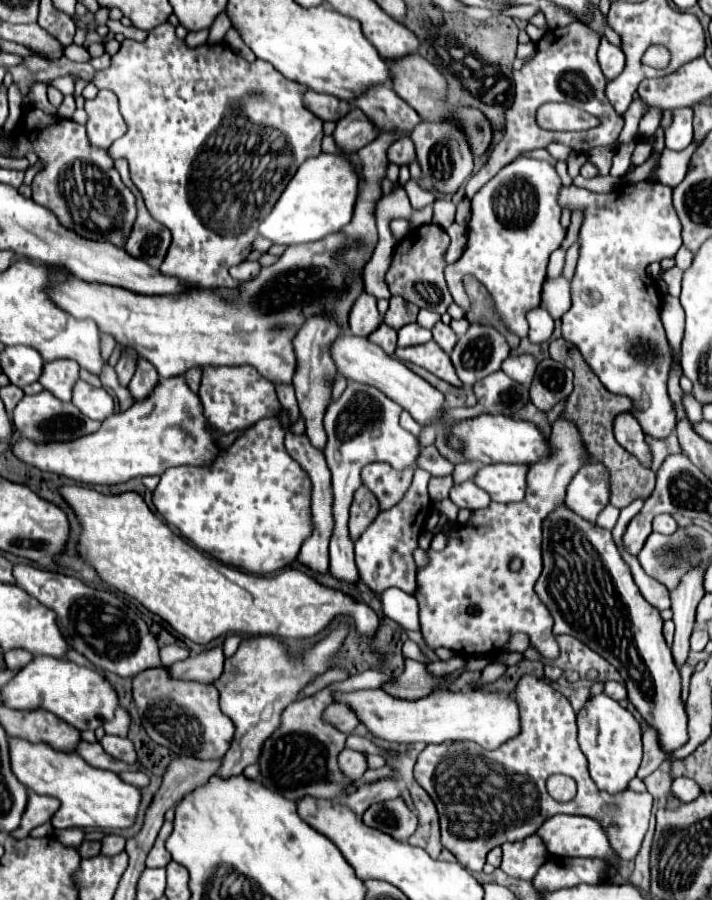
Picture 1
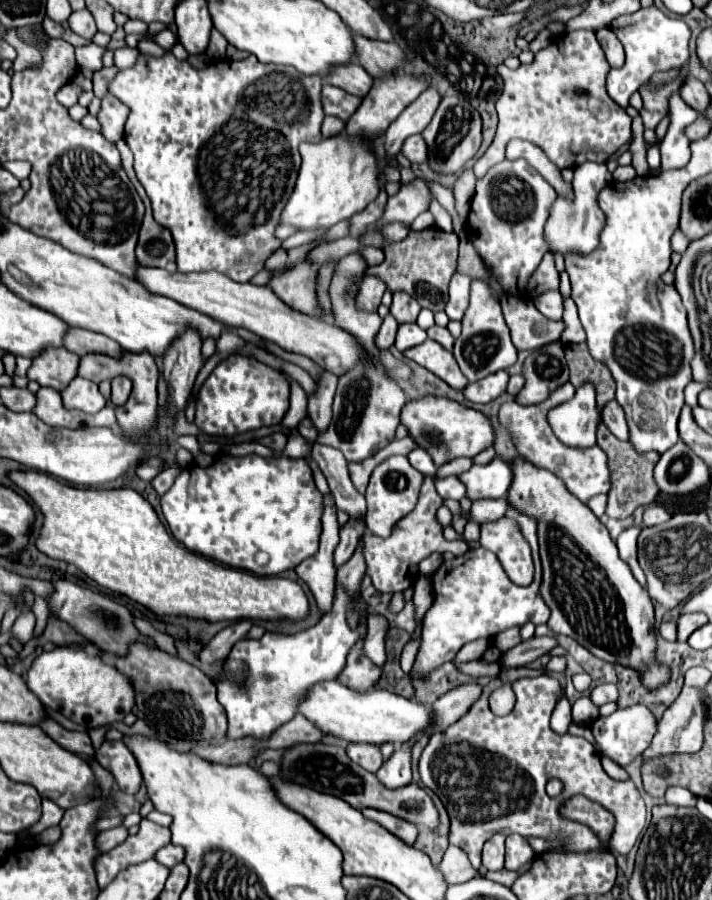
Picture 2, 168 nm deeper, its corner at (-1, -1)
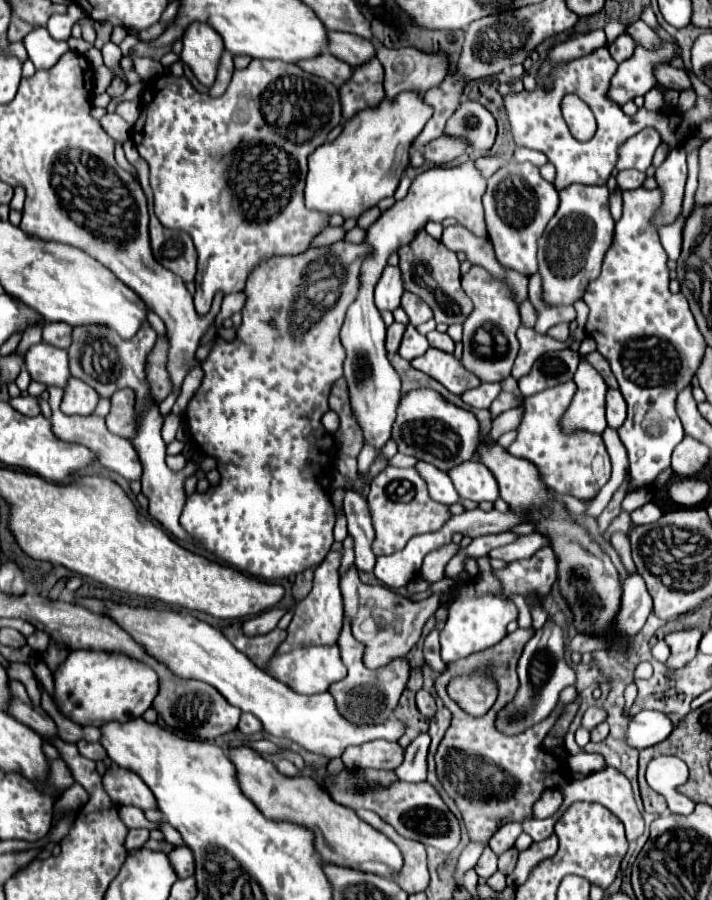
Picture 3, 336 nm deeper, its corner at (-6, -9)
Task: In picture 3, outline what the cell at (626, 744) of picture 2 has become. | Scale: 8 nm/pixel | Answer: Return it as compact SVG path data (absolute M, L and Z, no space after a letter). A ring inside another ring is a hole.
M642 710L628 724L626 744L636 750L650 748L650 746L666 740L670 736L672 728L674 726L666 714L656 712L656 710Z

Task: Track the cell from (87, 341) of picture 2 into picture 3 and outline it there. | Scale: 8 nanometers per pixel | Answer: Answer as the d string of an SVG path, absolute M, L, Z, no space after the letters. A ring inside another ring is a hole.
M52 322L46 324L42 330L42 340L46 344L52 344L56 348L70 348L72 344L72 326L64 324L64 322Z

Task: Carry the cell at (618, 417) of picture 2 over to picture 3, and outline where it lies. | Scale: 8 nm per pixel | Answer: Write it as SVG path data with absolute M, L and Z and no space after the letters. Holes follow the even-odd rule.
M608 390L606 394L606 420L614 430L618 430L626 420L626 402L620 390Z

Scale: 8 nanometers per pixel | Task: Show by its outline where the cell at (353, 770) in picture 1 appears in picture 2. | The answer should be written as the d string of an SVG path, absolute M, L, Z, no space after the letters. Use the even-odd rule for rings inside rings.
M349 744L347 756L369 772L377 772L385 762L379 752L379 746L373 746L373 744Z

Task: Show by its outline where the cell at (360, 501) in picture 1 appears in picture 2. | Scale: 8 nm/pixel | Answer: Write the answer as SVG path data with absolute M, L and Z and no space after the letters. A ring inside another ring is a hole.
M349 520L349 522L343 526L343 530L341 530L341 542L339 542L339 546L335 548L335 566L337 566L337 568L339 568L341 564L345 564L345 562L353 556L353 552L355 552L355 548L357 548L357 542L359 542L363 530L365 530L365 526L363 526L361 522L353 522L353 520Z

